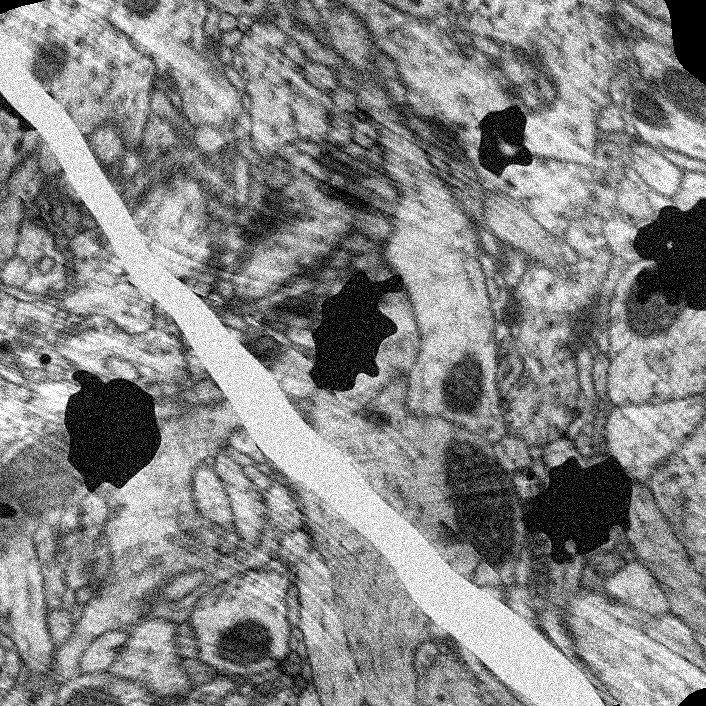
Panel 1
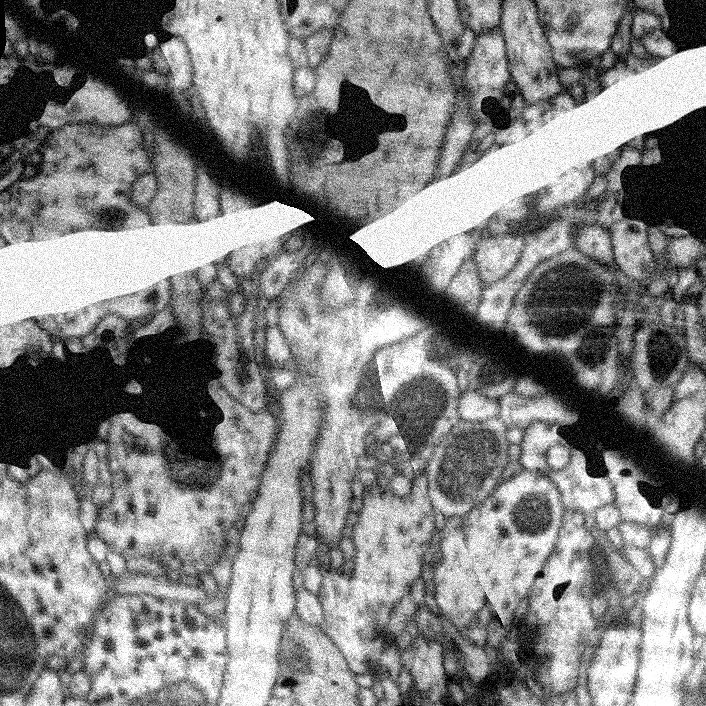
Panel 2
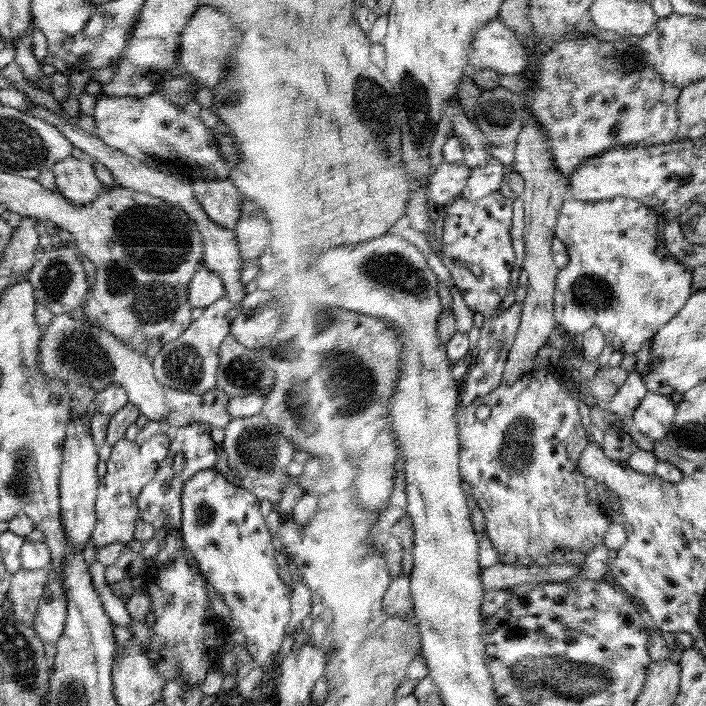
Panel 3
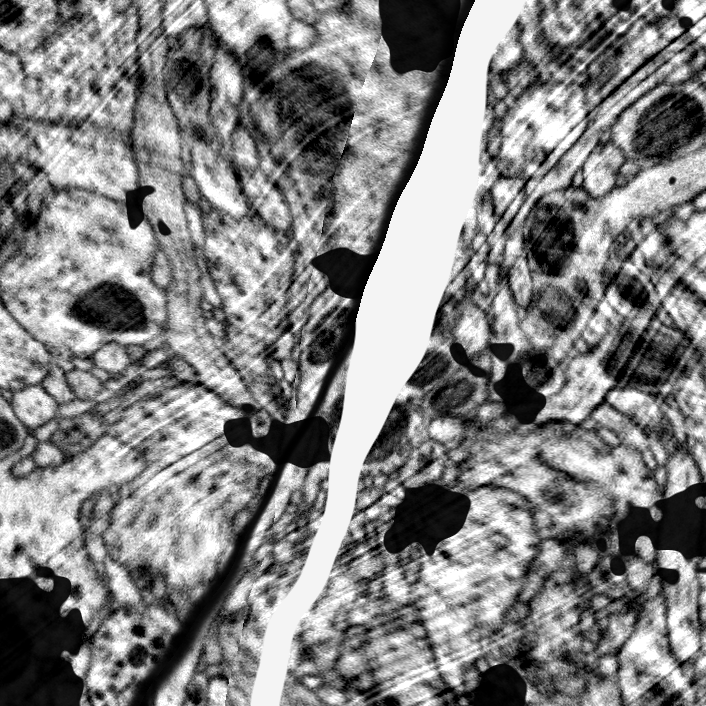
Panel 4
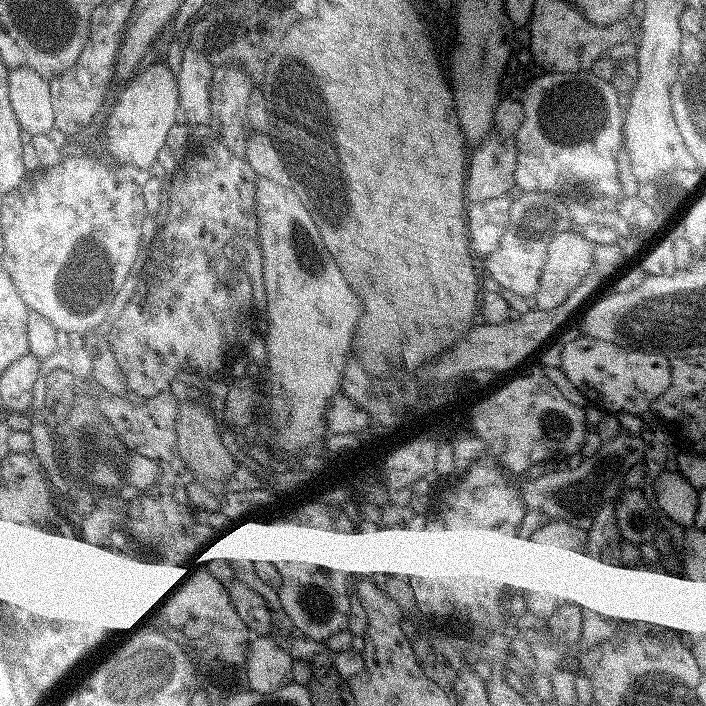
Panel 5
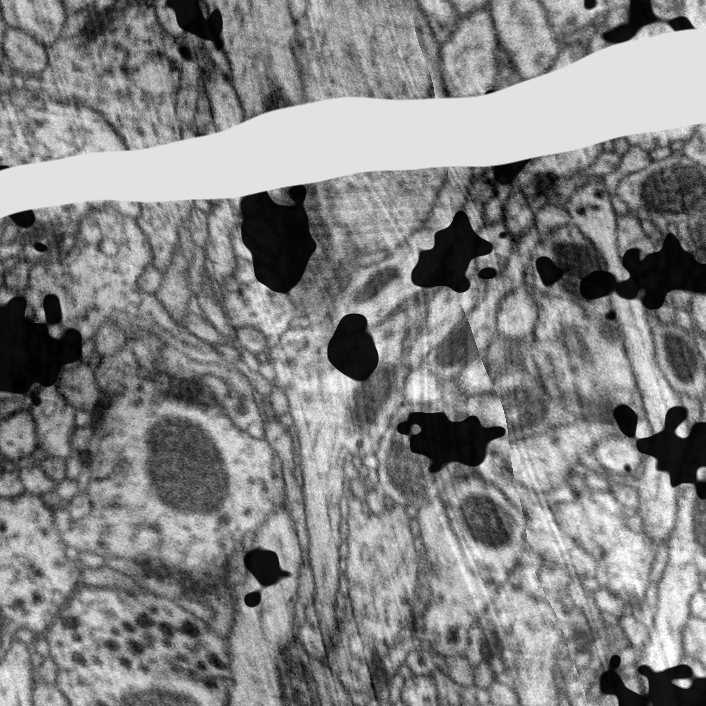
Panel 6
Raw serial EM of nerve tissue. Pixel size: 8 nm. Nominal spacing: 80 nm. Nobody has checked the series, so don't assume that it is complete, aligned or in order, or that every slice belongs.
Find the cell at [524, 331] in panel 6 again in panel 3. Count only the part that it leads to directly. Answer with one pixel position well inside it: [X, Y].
[206, 290]

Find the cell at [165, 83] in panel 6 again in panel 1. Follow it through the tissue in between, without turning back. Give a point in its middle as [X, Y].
[696, 492]

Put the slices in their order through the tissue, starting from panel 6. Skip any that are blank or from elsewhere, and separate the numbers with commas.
6, 2, 3, 4, 1, 5

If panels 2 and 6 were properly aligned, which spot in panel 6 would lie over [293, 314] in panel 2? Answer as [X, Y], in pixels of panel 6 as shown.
[286, 366]

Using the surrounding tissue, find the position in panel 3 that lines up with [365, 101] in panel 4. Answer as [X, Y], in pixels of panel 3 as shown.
[338, 72]

